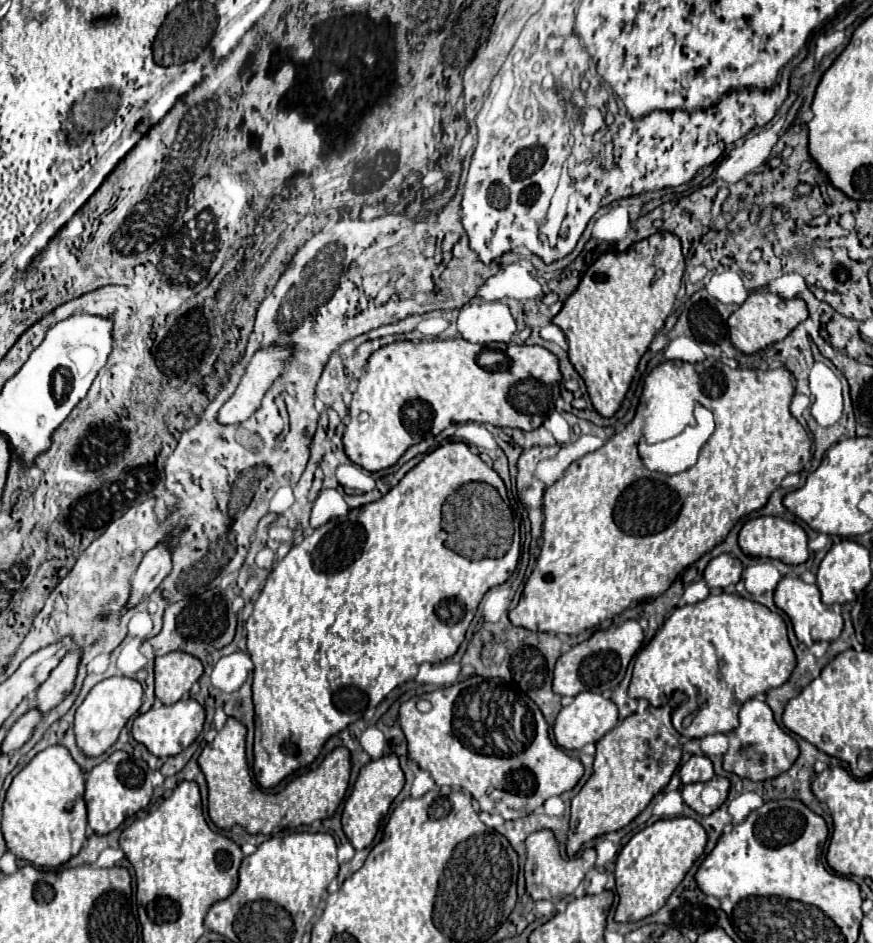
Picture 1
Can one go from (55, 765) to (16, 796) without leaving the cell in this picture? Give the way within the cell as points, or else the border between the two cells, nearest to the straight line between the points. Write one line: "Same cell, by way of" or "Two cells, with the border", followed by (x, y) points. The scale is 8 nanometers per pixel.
Same cell, by way of (37, 785)

